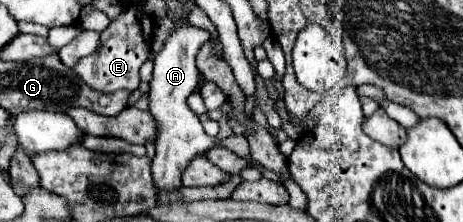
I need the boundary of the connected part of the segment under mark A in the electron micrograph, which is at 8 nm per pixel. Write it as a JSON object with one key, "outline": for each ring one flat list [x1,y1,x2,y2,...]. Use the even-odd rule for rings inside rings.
{"outline":[[175,22,175,30,167,36,161,52,155,56,155,72,151,80,151,92,149,92,149,110,159,124,159,134,155,140,157,154,151,166,157,194,163,190,165,192,179,190,183,186,181,174,191,162,191,158,215,146,215,138,203,132,203,126,197,114,187,106,187,96,199,86,199,70,195,66,195,56,209,38,211,36,207,30]]}

